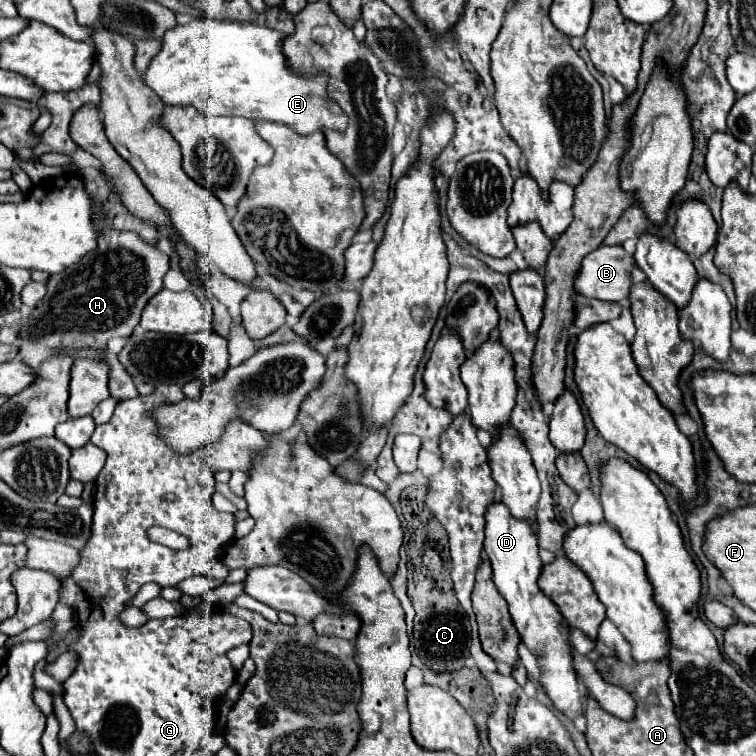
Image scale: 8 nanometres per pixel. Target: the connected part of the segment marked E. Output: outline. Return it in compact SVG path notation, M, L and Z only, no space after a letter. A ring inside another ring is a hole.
M193 19L185 25L177 25L161 39L161 51L149 63L143 73L143 81L161 97L169 107L195 107L199 113L211 115L241 115L247 119L267 119L285 123L299 135L309 135L313 131L347 127L347 117L343 111L327 99L327 75L319 73L313 79L297 77L285 63L281 53L281 33L255 23L227 23L217 19Z

